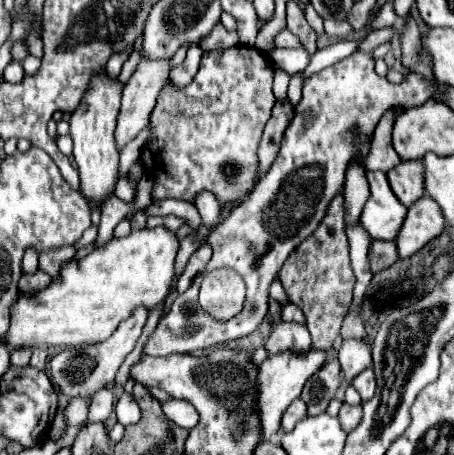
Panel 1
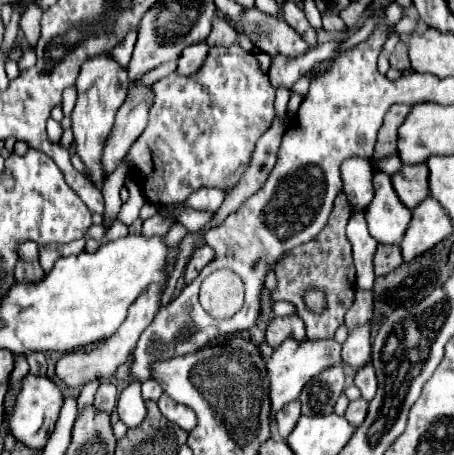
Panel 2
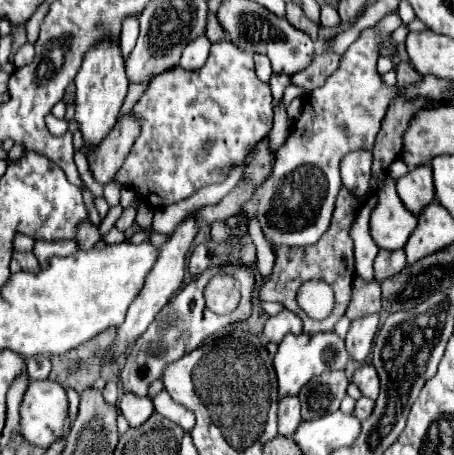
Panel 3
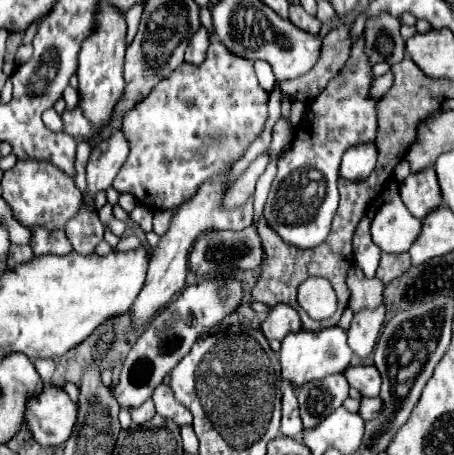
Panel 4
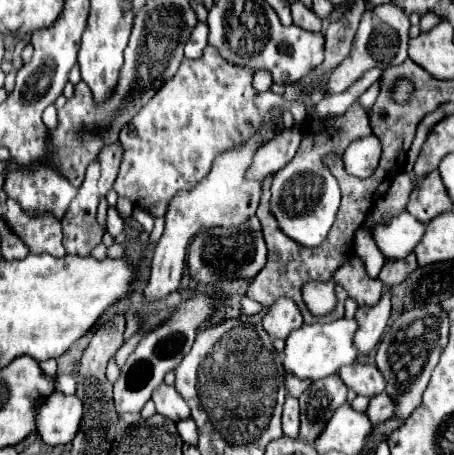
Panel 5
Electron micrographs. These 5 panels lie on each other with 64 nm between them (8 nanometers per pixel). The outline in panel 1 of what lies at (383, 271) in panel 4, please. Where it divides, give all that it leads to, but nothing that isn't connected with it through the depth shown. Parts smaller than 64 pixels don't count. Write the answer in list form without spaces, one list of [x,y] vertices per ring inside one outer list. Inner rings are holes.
[[[374,240],[372,252],[370,252],[370,266],[372,266],[374,274],[390,268],[396,260],[398,260],[398,248],[394,242]]]

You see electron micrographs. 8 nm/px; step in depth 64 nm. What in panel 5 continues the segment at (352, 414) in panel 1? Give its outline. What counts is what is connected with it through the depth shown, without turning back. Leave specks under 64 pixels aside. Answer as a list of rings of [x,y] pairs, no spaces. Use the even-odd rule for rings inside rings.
[[[386,392],[374,396],[370,400],[368,410],[366,410],[366,414],[368,414],[368,418],[372,420],[374,426],[380,424],[380,422],[384,422],[384,420],[388,420],[390,416],[394,416],[394,412],[396,412],[396,402]]]

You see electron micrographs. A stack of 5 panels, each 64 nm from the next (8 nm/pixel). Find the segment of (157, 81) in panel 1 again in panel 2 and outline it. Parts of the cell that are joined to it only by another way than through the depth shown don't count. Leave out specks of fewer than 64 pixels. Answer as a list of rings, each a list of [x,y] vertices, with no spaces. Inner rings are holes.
[[[130,86],[126,104],[122,104],[116,116],[116,124],[104,144],[102,170],[106,176],[122,164],[128,148],[136,142],[140,132],[144,132],[148,124],[148,100],[150,86]]]

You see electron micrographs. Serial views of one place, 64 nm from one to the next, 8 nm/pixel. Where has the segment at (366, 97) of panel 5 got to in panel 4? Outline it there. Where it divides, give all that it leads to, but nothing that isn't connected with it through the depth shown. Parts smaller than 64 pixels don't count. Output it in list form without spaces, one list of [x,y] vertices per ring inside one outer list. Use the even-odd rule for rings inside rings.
[[[390,72],[384,74],[384,76],[374,78],[374,82],[372,82],[370,90],[368,90],[368,96],[374,98],[374,100],[378,100],[378,98],[384,96],[384,92],[388,90],[388,84],[392,84],[392,74],[390,74]]]

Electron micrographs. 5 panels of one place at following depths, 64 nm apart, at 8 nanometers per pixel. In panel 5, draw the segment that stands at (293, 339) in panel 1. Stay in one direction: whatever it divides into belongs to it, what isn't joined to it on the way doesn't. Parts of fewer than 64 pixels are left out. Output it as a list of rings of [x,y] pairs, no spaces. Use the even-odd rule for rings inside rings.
[[[282,296],[268,308],[262,326],[272,338],[286,338],[292,330],[302,326],[302,314],[294,300]]]

